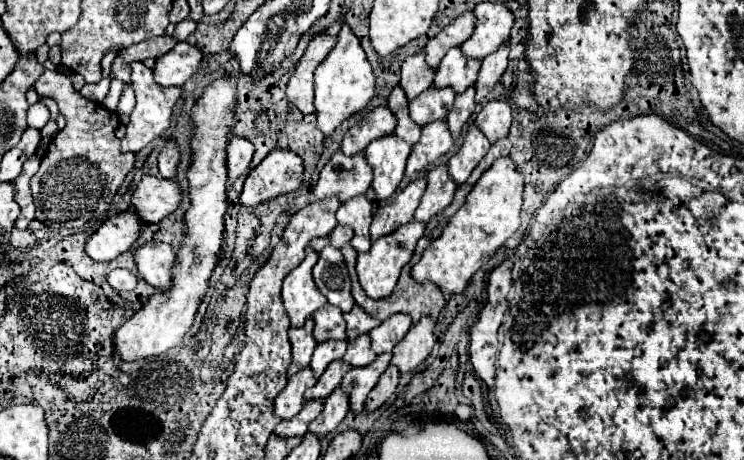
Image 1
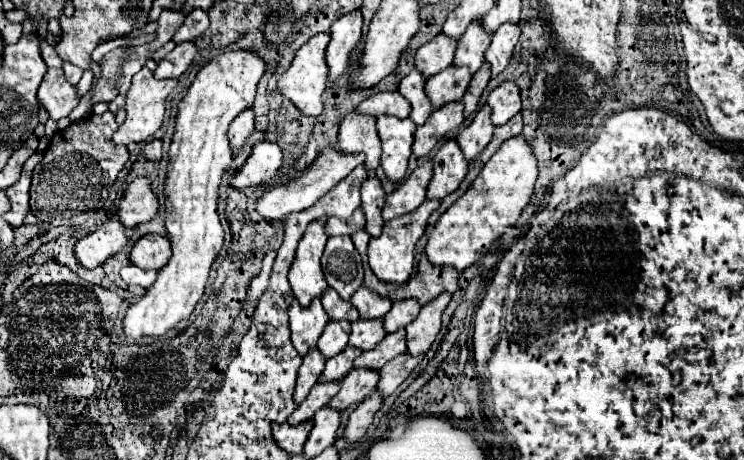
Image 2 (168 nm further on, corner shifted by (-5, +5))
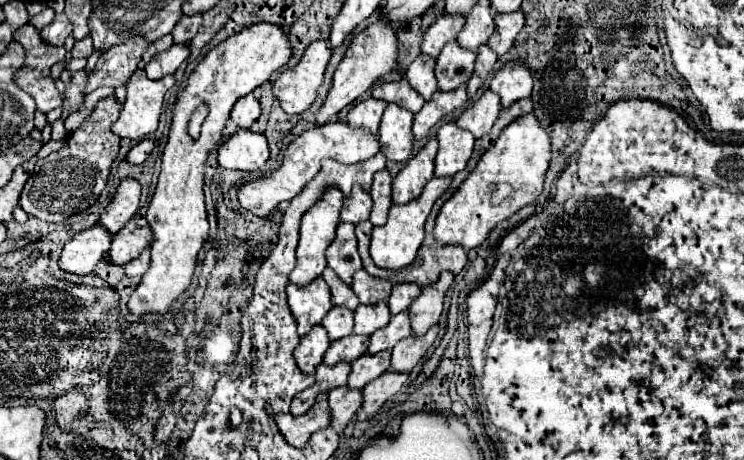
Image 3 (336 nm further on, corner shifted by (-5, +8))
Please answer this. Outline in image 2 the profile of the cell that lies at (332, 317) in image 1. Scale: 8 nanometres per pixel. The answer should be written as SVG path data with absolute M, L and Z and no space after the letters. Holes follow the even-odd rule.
M326 289L326 293L322 293L322 305L326 309L326 313L330 315L330 319L338 321L356 321L358 319L358 309L354 309L354 305L350 305L350 301L344 301L338 297L338 293L334 293L334 289Z

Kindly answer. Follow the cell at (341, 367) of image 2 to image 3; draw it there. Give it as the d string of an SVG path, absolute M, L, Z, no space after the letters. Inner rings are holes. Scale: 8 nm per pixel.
M350 334L346 338L340 338L338 342L332 342L332 346L328 348L326 356L324 356L324 364L326 366L334 366L338 362L354 362L356 358L360 358L366 352L370 338L362 338L358 334Z

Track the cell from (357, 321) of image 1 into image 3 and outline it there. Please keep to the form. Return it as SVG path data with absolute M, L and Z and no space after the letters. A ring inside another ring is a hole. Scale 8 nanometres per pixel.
M362 268L354 274L352 290L360 298L360 304L374 306L374 304L386 302L390 298L392 286L390 286L390 282L384 282L382 278L374 278L374 276L366 274L366 270Z

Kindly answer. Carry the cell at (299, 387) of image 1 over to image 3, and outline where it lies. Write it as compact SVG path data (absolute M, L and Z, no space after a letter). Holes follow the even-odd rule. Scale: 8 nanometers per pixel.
M322 326L314 328L314 332L306 334L306 338L300 338L300 344L294 350L294 358L298 368L310 376L316 372L316 366L322 362L326 350L330 348L330 340L326 338L326 332Z

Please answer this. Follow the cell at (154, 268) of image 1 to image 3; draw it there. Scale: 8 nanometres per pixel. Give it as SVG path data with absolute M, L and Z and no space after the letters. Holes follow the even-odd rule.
M122 228L112 242L108 258L112 264L128 264L138 258L146 248L154 244L154 234L150 228Z

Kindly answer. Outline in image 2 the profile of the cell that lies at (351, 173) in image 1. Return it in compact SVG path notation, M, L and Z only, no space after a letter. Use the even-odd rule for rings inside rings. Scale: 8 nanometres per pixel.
M350 113L340 123L338 149L344 153L362 153L366 155L366 167L372 173L380 165L380 139L376 133L376 119L360 113Z

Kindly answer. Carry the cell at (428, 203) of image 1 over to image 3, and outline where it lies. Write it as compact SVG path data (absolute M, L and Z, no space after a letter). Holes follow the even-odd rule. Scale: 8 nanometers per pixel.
M454 122L444 124L438 130L438 154L436 154L436 178L452 178L462 172L474 148L474 136L466 130L458 130Z

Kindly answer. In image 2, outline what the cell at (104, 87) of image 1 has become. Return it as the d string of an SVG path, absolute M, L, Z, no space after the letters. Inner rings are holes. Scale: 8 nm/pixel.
M86 93L82 99L80 99L80 103L74 107L74 111L68 115L68 119L70 121L80 121L80 119L84 119L86 115L90 115L92 113L92 105L90 105L90 95Z

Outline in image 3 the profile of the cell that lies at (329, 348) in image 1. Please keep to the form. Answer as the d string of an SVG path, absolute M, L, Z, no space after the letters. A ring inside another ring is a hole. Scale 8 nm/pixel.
M332 308L326 318L322 320L322 326L324 330L328 332L328 338L330 342L334 340L340 340L344 336L348 336L352 332L352 326L354 326L354 314L350 310L342 310L342 308Z

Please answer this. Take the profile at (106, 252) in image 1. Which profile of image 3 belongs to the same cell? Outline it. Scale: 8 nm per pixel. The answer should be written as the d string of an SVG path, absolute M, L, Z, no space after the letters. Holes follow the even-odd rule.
M96 224L70 238L60 256L60 268L72 274L92 274L96 264L108 256L112 246L112 234Z

